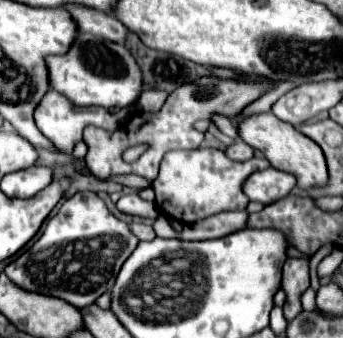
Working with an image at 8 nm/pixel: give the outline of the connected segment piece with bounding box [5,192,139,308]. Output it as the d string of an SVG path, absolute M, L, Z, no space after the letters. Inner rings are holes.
M77 192L47 220L39 240L17 260L7 264L5 274L13 284L27 292L61 298L75 308L87 308L111 290L115 276L137 244L139 238L131 228L115 218L95 192Z

